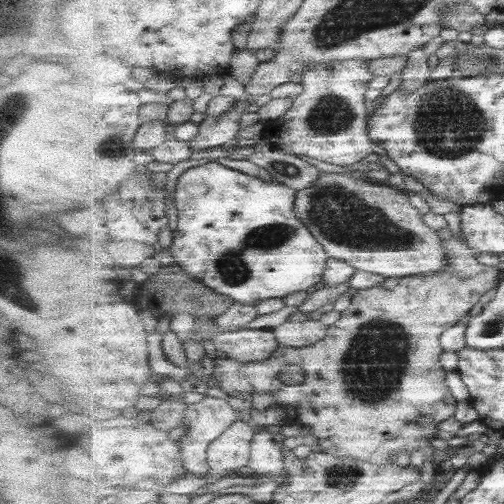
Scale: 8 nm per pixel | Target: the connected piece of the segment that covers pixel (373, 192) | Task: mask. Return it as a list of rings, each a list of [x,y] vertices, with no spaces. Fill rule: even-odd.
[[[322,173],[316,184],[298,191],[296,211],[302,222],[317,235],[331,258],[348,262],[358,271],[391,279],[438,273],[452,265],[442,236],[428,225],[425,214],[410,202],[408,192],[401,187],[378,184],[361,174]]]

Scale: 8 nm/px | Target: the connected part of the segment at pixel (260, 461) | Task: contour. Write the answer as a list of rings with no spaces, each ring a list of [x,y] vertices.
[[[264,430],[256,433],[253,451],[248,470],[260,476],[270,476],[279,488],[285,488],[290,483],[288,468],[280,442],[274,438],[274,433]]]

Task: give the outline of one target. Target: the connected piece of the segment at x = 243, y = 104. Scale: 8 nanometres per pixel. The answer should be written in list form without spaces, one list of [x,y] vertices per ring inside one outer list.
[[[238,99],[238,103],[226,112],[222,117],[207,117],[200,127],[198,137],[190,141],[194,152],[202,152],[202,150],[212,150],[221,146],[224,148],[226,142],[238,138],[238,134],[242,132],[242,116],[246,112],[246,108],[250,106],[250,100]]]

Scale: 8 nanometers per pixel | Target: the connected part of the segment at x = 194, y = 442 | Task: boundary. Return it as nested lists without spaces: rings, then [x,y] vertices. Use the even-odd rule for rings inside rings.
[[[206,396],[200,402],[189,404],[186,412],[186,420],[183,426],[186,428],[186,434],[181,438],[182,460],[188,472],[194,472],[198,476],[209,476],[211,466],[208,462],[208,449],[212,442],[220,438],[230,425],[234,425],[240,418],[238,411],[234,410],[232,404],[225,398],[215,398]]]

